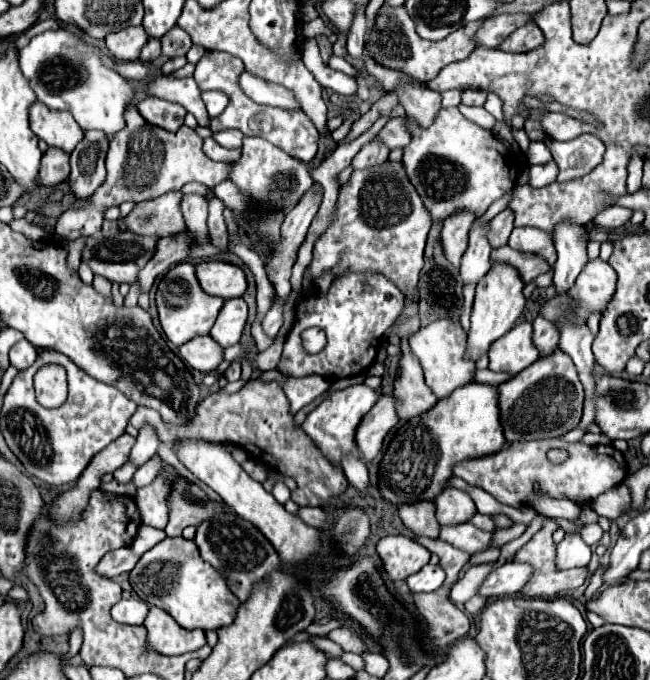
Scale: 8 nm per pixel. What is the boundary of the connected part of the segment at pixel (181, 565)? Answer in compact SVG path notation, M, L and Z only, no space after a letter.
M165 538L147 550L131 570L129 582L141 600L163 608L187 630L219 630L229 626L241 604L229 590L227 580L199 556L195 542L185 538Z

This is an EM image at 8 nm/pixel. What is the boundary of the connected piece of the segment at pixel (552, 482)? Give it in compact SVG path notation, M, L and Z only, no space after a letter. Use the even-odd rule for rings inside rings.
M553 438L553 440L533 440L527 444L509 444L507 448L495 454L455 464L453 474L473 486L487 490L501 504L523 506L527 504L527 496L533 492L535 482L539 484L539 488L543 488L543 492L547 492L553 498L595 500L599 494L623 484L627 476L627 462L625 456L613 446L569 444L559 438ZM553 448L565 450L569 454L563 464L553 464L547 458L547 452Z

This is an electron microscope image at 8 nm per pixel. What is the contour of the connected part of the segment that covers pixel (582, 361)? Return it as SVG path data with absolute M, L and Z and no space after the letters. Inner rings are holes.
M561 322L561 340L559 348L571 356L577 376L585 390L585 408L583 418L579 422L581 430L587 430L591 424L595 424L595 380L593 380L593 366L595 358L591 352L591 344L595 340L595 334L589 330L587 324L573 324L573 322Z

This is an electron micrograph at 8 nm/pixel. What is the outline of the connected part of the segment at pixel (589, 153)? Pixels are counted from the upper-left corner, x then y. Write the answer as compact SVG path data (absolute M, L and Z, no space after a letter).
M583 134L581 142L557 142L551 138L545 138L545 144L549 146L553 160L559 166L557 182L569 182L575 178L583 178L587 172L593 170L603 160L605 146L603 142L593 134Z

